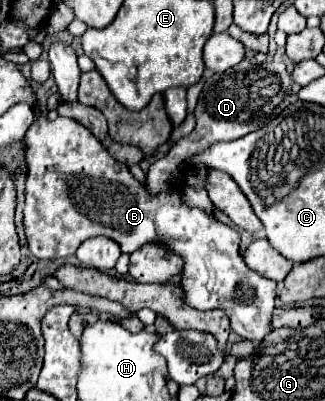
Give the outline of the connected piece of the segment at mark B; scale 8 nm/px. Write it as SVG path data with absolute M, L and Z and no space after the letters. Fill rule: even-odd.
M34 111L34 123L30 127L30 131L26 131L26 137L22 139L24 143L24 159L26 159L26 207L24 207L24 231L26 231L26 239L28 239L28 247L30 251L38 257L38 259L58 259L58 257L68 257L68 255L74 255L76 249L90 237L96 237L96 235L106 235L106 237L112 237L114 241L120 243L122 251L124 253L132 253L134 249L142 247L144 243L148 241L160 241L160 243L166 243L174 253L180 253L186 261L184 265L184 271L182 271L182 279L180 279L180 285L186 293L186 303L190 307L196 307L196 309L224 309L226 315L230 317L230 325L232 325L232 331L236 335L240 335L242 339L250 339L250 341L262 341L262 337L266 337L270 331L274 331L272 327L272 309L274 309L274 299L276 299L276 283L270 281L270 279L264 279L260 277L258 273L254 273L252 269L246 267L240 251L238 251L238 245L240 245L240 235L230 229L228 225L220 223L218 219L212 219L208 217L206 213L202 213L200 209L194 209L194 207L186 207L180 203L180 197L178 197L178 191L164 191L160 193L158 197L150 197L148 191L146 191L146 185L138 183L132 173L124 167L124 165L118 165L118 161L114 161L110 157L110 153L100 145L100 141L78 121L70 119L70 117L58 117L58 121L50 121L48 117L44 117L40 111Z

